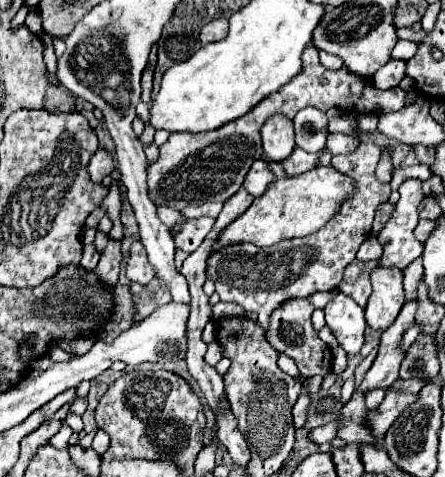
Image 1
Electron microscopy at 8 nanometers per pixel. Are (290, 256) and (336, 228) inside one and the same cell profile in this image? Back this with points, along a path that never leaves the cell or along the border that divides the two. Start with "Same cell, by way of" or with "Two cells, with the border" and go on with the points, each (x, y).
Same cell, by way of (320, 241)

